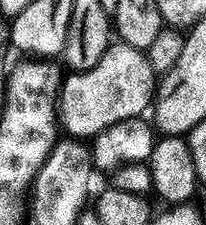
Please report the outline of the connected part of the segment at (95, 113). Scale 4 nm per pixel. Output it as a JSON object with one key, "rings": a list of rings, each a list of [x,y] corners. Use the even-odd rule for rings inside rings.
{"rings":[[[123,45],[109,46],[107,53],[94,65],[94,69],[83,72],[80,79],[75,83],[74,80],[65,78],[60,89],[60,98],[58,100],[58,119],[68,131],[96,131],[95,133],[104,133],[109,128],[124,125],[127,119],[132,119],[135,115],[140,115],[144,110],[149,110],[153,102],[154,94],[152,90],[158,87],[158,77],[152,72],[152,67],[148,63],[148,56],[145,52],[134,50],[132,47]]]}

